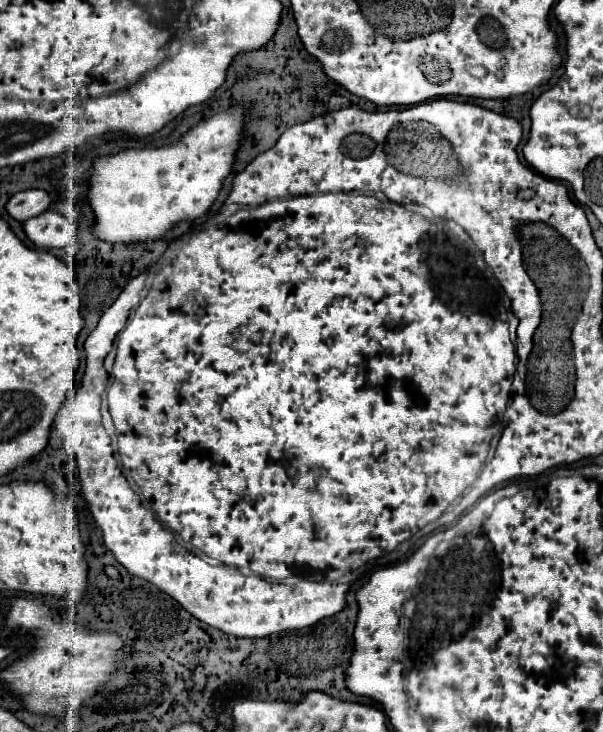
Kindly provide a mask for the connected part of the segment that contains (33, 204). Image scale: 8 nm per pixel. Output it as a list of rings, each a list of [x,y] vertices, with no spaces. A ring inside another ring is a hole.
[[[28,189],[12,195],[6,203],[6,213],[16,221],[26,221],[44,213],[50,207],[50,195],[42,189]]]

